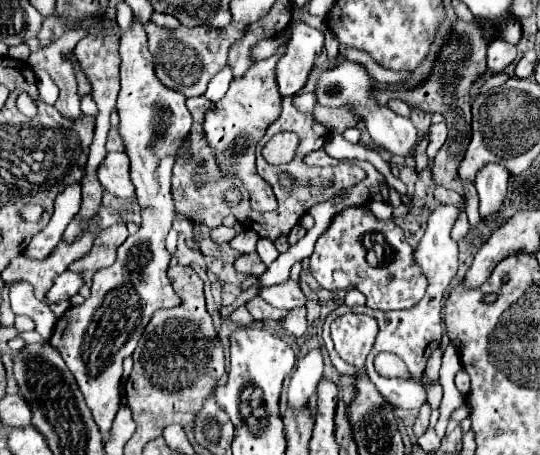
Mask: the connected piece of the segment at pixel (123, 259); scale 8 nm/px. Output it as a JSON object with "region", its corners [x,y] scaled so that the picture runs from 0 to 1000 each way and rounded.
{"region":[[[246,35],[243,57],[224,70],[220,119],[220,295],[243,352],[243,400],[261,457],[261,501],[224,536],[209,585],[176,598],[169,655],[161,655],[150,673],[128,677],[106,703],[91,747],[113,774],[124,809],[135,818],[191,958],[206,945],[206,927],[220,901],[220,835],[228,818],[228,787],[246,778],[287,681],[320,677],[331,668],[331,651],[306,607],[317,571],[317,558],[306,545],[306,519],[317,505],[324,479],[324,444],[317,431],[317,369],[324,360],[324,325],[331,308],[350,295],[357,273],[354,246],[343,233],[343,211],[306,193],[287,171],[287,136],[272,110],[272,79],[254,35]]]}

